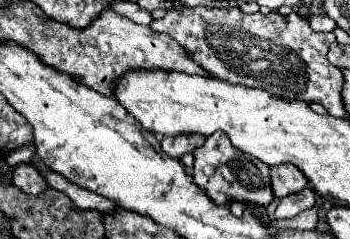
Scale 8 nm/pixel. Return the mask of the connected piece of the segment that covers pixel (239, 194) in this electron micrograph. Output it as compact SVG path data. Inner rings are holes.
M214 132L212 136L206 138L206 142L200 148L194 150L192 178L196 180L196 186L206 190L208 198L214 204L226 204L228 200L242 200L242 202L256 202L268 206L274 200L268 166L258 158L234 148L228 136L224 136L224 132Z

